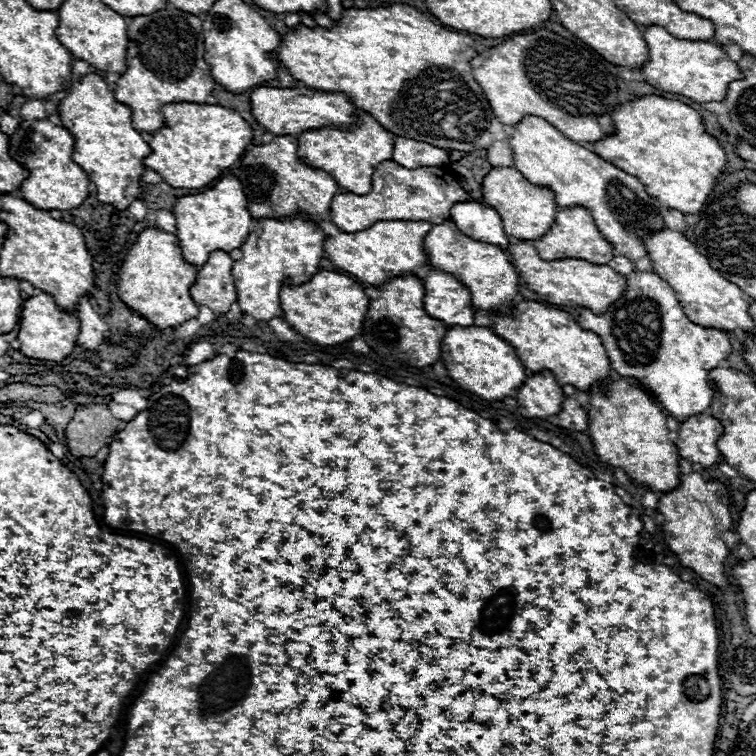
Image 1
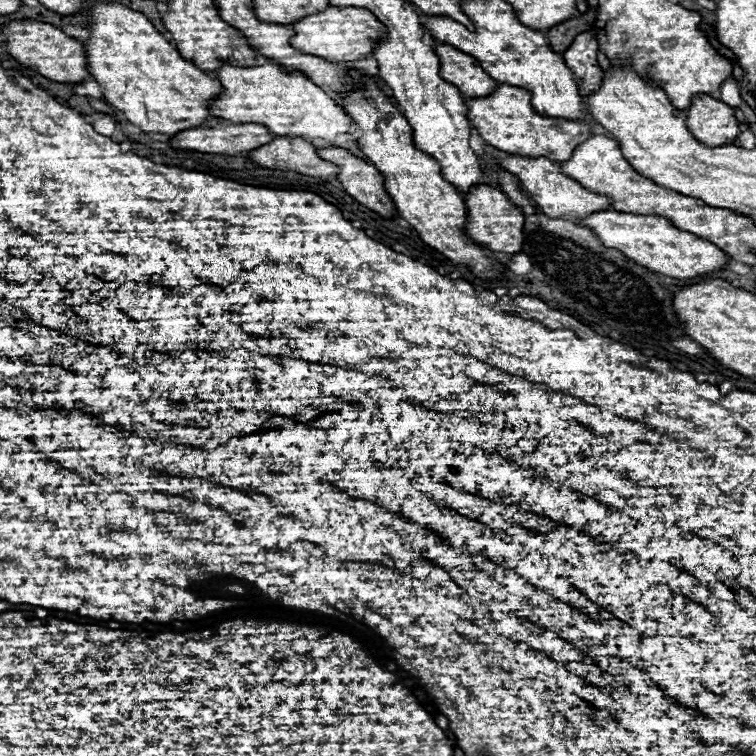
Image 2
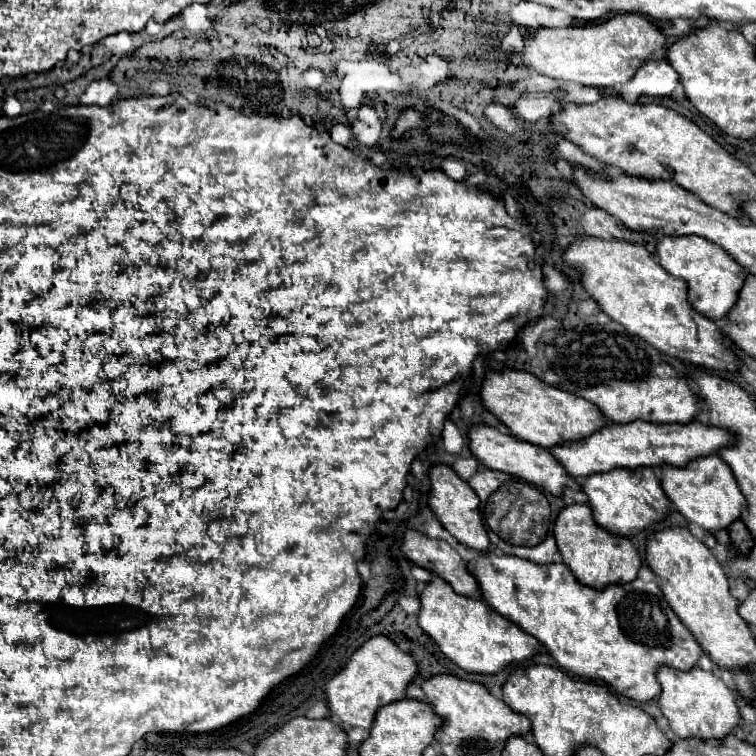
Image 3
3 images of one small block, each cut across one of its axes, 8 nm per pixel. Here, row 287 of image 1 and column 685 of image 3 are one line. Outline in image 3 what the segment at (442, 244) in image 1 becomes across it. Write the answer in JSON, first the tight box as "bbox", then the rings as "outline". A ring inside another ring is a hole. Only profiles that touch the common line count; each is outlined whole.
{"bbox":[660,454,746,532],"outline":[[[716,454],[706,458],[694,458],[686,466],[660,466],[660,482],[664,494],[678,508],[678,512],[688,520],[698,524],[708,532],[726,528],[730,522],[740,518],[746,504],[744,494],[730,470],[730,466]]]}

